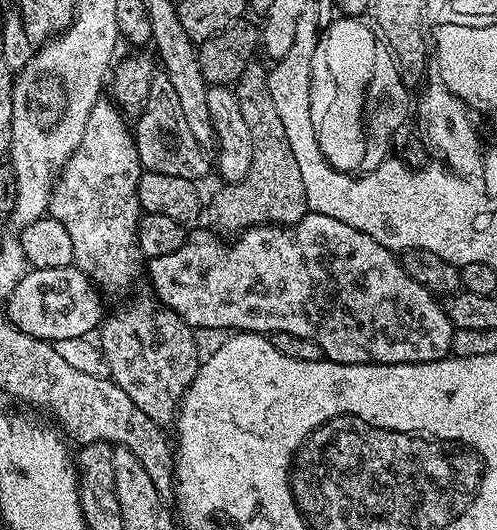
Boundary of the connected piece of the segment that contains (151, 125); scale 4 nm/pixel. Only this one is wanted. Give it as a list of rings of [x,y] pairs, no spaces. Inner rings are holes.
[[[164,72],[153,73],[144,109],[140,111],[135,122],[136,147],[140,165],[145,171],[153,170],[166,176],[182,176],[193,180],[201,180],[200,178],[207,176],[208,154],[190,132],[189,125],[182,116],[177,93],[174,92],[173,85]]]

